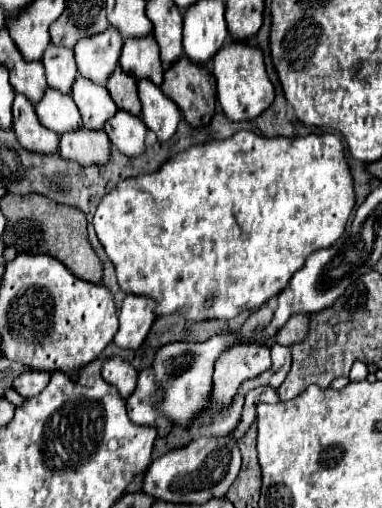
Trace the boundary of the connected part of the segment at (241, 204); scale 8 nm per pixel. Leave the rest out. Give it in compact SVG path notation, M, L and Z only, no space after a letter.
M250 130L236 132L232 138L212 144L200 144L190 146L186 152L174 156L168 160L158 172L146 174L140 178L128 178L120 182L102 202L98 204L98 210L94 214L94 230L100 240L100 244L106 250L106 256L116 268L116 278L120 284L120 290L126 294L136 296L148 296L156 302L154 314L166 316L166 314L180 314L188 320L230 320L236 318L244 310L254 310L266 304L270 298L274 298L278 292L286 288L286 282L302 268L302 262L314 252L332 246L346 230L346 222L356 206L356 194L354 194L354 178L350 172L350 166L344 156L344 144L336 134L308 134L302 138L264 138Z

